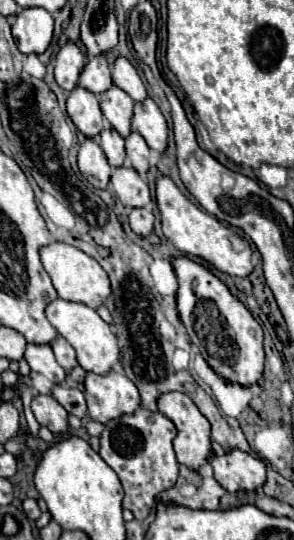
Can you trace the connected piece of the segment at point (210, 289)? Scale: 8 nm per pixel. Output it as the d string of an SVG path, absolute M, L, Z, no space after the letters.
M182 256L174 258L172 266L178 276L178 312L182 324L200 350L210 368L230 384L252 386L262 382L264 374L264 332L262 326L252 318L246 306L230 294L230 290L202 264Z

